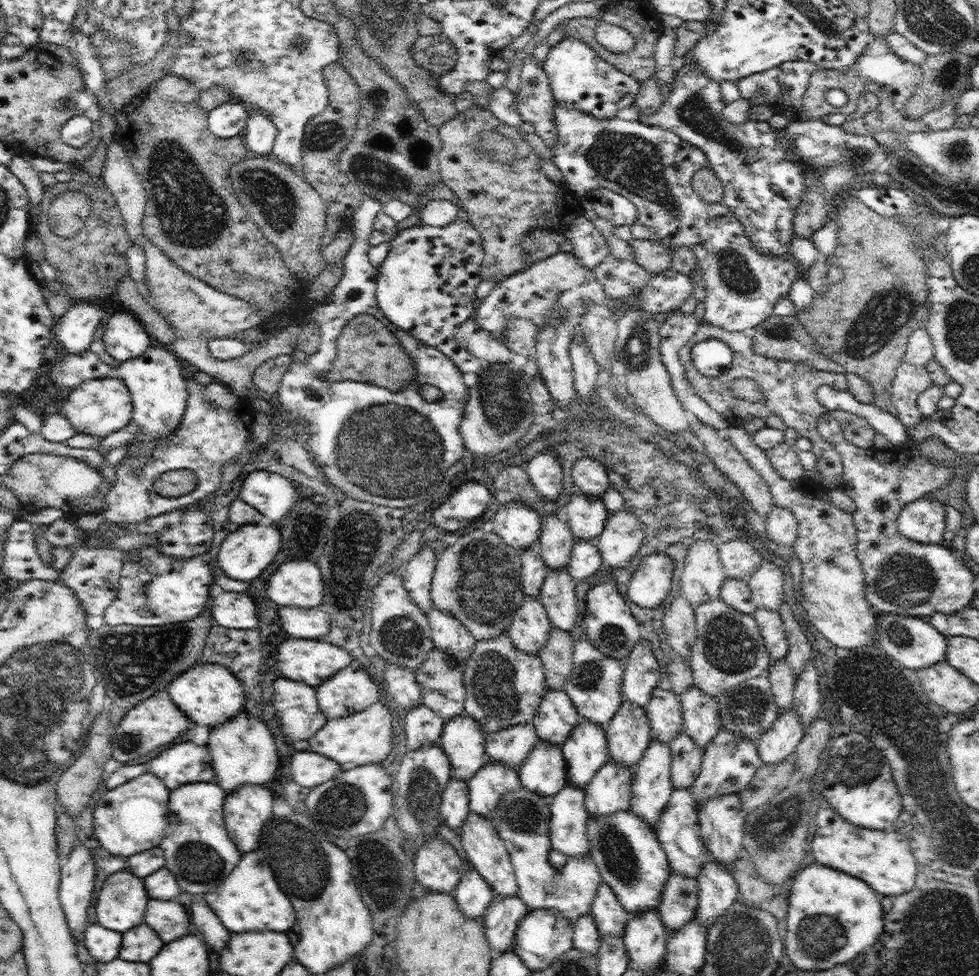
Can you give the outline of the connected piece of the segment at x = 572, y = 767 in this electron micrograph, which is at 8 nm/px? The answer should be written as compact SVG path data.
M578 716L578 720L577 725L574 726L567 738L568 740L564 742L561 748L567 764L568 783L584 789L596 772L603 767L603 764L608 762L610 754L603 726L586 720L582 716Z

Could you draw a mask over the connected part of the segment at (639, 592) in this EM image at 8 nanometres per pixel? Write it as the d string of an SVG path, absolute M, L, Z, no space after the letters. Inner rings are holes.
M664 553L649 554L632 573L627 595L645 610L654 610L668 601L673 586L675 562Z

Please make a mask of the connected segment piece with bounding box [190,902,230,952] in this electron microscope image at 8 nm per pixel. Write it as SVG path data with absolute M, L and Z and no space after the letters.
M204 902L192 903L192 922L196 926L196 930L204 936L204 940L216 950L220 952L230 938L230 932L222 926L222 922L216 918L216 914L212 910L208 910L208 906Z

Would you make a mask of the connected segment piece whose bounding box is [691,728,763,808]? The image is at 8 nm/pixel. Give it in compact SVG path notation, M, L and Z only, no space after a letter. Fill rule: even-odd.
M720 729L706 746L703 754L701 771L691 785L693 797L698 808L712 797L724 796L745 789L754 773L763 765L757 746L757 740L744 740L744 737L730 731Z

